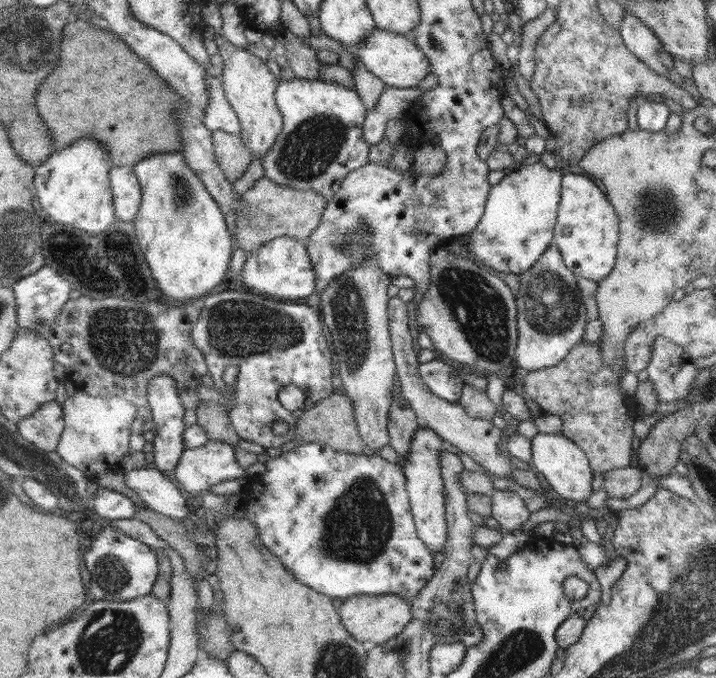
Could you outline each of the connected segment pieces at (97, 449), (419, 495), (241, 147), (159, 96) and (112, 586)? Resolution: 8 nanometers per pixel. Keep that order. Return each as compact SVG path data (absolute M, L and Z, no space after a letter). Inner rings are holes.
M77 390L62 403L64 408L65 431L57 448L57 453L69 464L82 470L94 481L101 471L108 470L105 450L129 450L129 438L133 434L133 424L137 418L135 404L120 396L91 396Z
M419 426L419 430L415 432L411 454L401 466L407 478L406 488L410 493L418 535L426 542L427 548L431 550L433 556L436 552L444 555L446 544L450 539L446 517L446 488L442 476L442 464L439 459L439 451L443 448L443 440L441 439L441 436L429 426L425 428Z
M214 131L214 149L220 167L232 183L239 180L253 162L252 152L240 135Z
M77 20L64 28L63 60L59 68L39 88L39 114L55 132L55 144L65 148L83 136L99 136L110 152L112 168L135 166L140 160L155 153L182 152L186 147L182 126L178 121L180 108L188 102L171 87L146 60L141 60L113 31L104 29L93 20Z
M108 525L95 532L91 548L84 554L90 576L90 593L95 601L128 601L151 595L159 576L159 558L150 545Z

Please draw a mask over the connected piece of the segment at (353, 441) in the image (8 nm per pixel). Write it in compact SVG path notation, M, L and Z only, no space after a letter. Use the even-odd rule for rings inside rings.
M335 393L329 398L320 400L304 415L299 417L296 432L296 441L300 444L321 443L338 449L339 452L364 455L369 453L369 448L359 435L358 420L355 418L354 402L345 393Z

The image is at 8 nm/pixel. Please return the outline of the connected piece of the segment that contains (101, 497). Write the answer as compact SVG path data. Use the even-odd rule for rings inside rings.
M97 486L93 499L90 497L91 508L87 512L96 512L103 518L112 520L135 519L138 508L135 501L126 494L119 493L109 488Z

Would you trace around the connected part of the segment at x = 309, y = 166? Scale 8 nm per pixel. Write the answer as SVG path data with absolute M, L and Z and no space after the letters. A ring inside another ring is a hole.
M323 80L281 81L276 90L276 100L284 116L284 129L278 142L268 155L263 157L264 176L296 189L314 190L321 193L329 202L338 194L346 176L355 169L369 164L371 143L364 135L364 124L368 108L355 89L335 82Z

